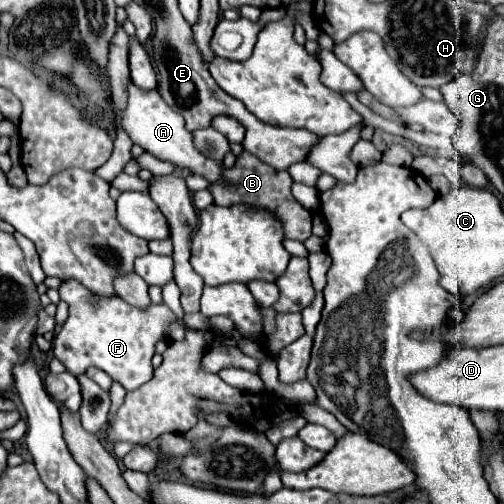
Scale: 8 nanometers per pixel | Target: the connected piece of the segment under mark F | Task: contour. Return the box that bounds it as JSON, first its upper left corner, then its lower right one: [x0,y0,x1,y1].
[52,279,176,391]

